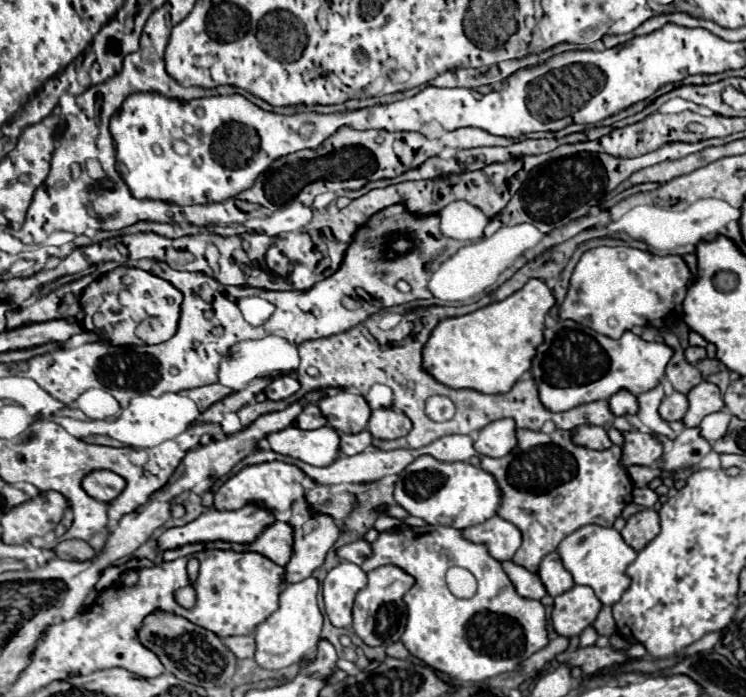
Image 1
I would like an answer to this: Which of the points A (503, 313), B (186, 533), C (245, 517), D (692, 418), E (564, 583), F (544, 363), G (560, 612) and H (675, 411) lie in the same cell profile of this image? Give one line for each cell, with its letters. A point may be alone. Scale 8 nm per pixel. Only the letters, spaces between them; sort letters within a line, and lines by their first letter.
A
B C
D
E
F
G
H

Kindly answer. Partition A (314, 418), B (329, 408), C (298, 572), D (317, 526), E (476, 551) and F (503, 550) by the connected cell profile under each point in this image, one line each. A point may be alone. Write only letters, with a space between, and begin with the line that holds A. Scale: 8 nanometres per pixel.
A
B
C D
E
F

